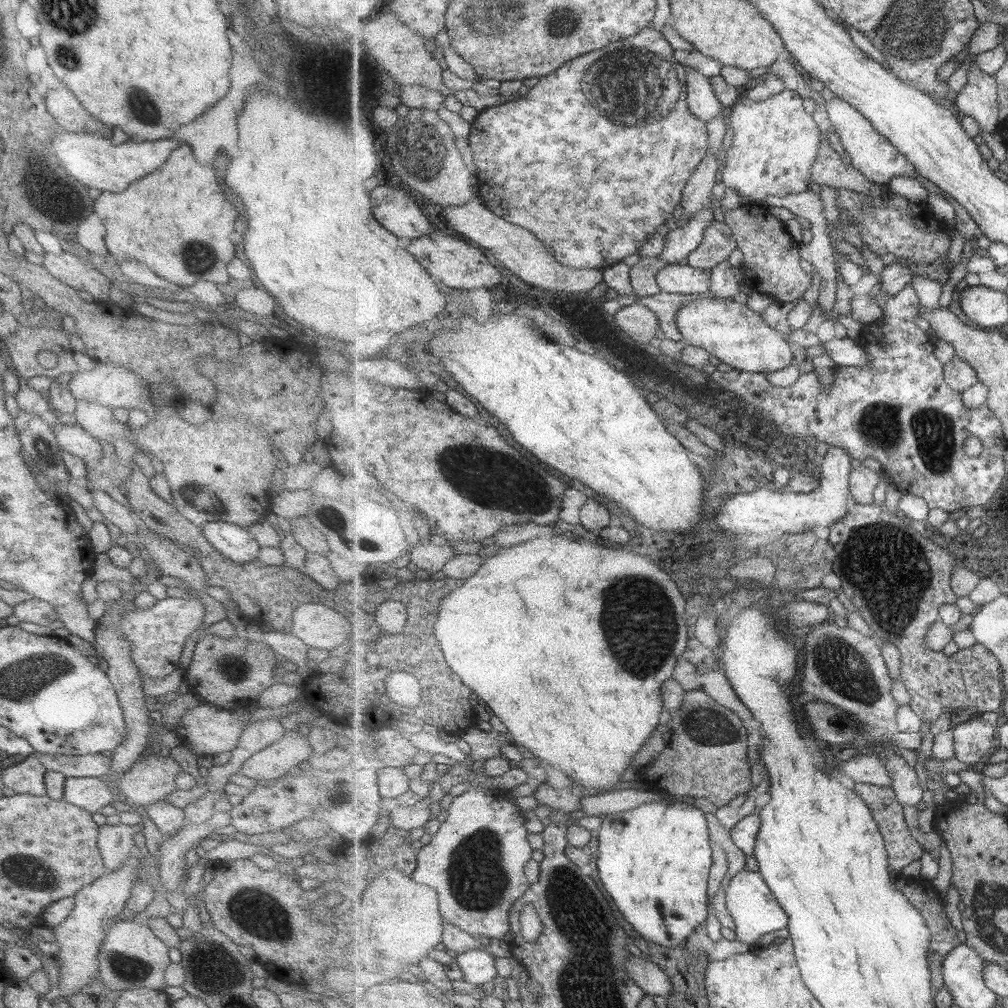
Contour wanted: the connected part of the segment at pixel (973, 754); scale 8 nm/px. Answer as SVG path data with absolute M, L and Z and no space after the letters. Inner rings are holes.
M985 712L978 719L968 719L954 729L956 759L967 765L983 765L995 742L997 727L1002 722L1002 713Z

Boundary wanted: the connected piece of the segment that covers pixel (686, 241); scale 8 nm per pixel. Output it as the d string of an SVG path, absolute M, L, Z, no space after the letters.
M720 181L713 189L712 206L704 208L699 214L695 214L693 219L688 220L681 228L669 231L665 235L665 243L663 250L657 255L661 258L663 265L674 265L675 263L685 263L688 256L699 248L699 245L705 238L705 230L713 221L713 209L717 207L717 201L725 196L727 185Z

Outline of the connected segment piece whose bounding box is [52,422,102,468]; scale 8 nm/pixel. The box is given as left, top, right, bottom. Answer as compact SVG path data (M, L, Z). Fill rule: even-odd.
M52 424L56 441L63 451L78 456L87 468L102 459L102 443L85 432L79 425Z

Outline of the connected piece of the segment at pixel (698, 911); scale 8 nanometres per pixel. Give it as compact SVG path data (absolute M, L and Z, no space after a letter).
M676 801L673 804L652 802L615 815L607 814L602 820L596 831L600 851L598 877L619 906L625 920L647 942L654 942L665 948L677 948L686 944L710 917L709 888L711 869L714 866L714 845L709 836L705 812L687 801Z

